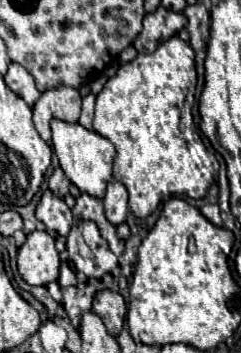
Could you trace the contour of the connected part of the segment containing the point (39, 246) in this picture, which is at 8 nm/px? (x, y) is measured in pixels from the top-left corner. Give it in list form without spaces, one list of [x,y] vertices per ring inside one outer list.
[[[39,230],[27,234],[25,244],[19,248],[17,266],[27,284],[47,286],[51,280],[57,280],[61,260],[55,248],[55,238]]]

